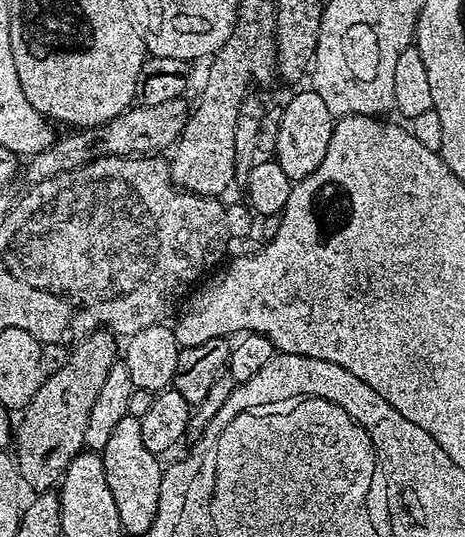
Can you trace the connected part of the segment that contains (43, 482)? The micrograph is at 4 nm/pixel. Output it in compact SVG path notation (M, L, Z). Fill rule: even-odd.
M105 329L100 331L94 331L90 335L86 336L85 339L73 344L69 348L68 358L64 366L53 373L47 374L42 380L40 389L36 393L36 397L26 406L26 408L21 412L20 418L22 420L17 420L16 423L16 447L18 443L18 451L16 450L16 462L18 465L18 474L20 476L21 482L26 483L30 487L35 487L33 490L35 492L41 493L43 491L48 491L57 488L62 482L62 478L66 475L66 470L68 465L77 457L80 452L86 447L86 430L88 429L88 417L92 413L92 405L96 405L96 397L100 394L100 389L104 386L104 381L108 381L108 373L112 369L112 365L119 358L120 355L120 343L118 347L119 340L116 338L113 331L107 331Z

